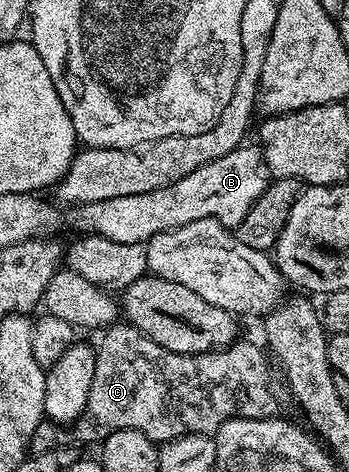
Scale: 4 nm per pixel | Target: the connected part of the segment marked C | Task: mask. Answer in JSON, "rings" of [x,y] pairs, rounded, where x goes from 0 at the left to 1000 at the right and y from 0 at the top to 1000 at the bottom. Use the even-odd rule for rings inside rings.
{"rings":[[[324,686],[295,708],[287,733],[272,735],[269,805],[252,839],[246,881],[232,883],[226,909],[255,911],[284,924],[307,924],[341,911],[393,911],[433,936],[467,941],[536,919],[605,922],[662,886],[774,886],[794,875],[791,835],[768,811],[759,744],[745,744],[722,725],[679,720],[639,742],[513,750],[441,729],[441,720],[421,716],[404,699],[387,699],[364,686]]]}

